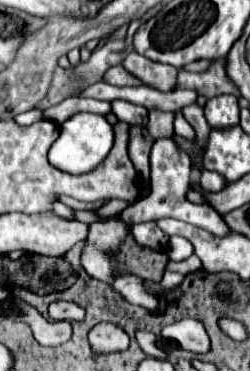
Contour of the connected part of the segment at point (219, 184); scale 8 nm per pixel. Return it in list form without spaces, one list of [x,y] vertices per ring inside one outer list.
[[[202,171],[202,175],[200,175],[200,187],[204,191],[212,191],[214,193],[214,191],[222,191],[226,187],[226,181],[216,171]]]

